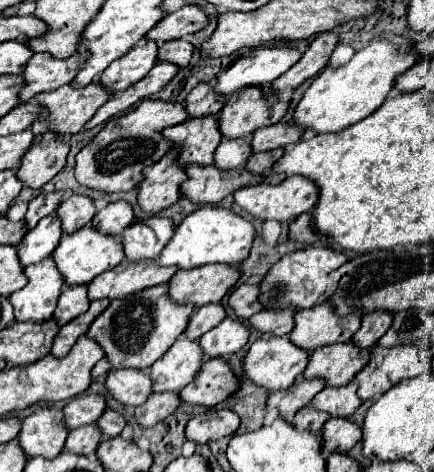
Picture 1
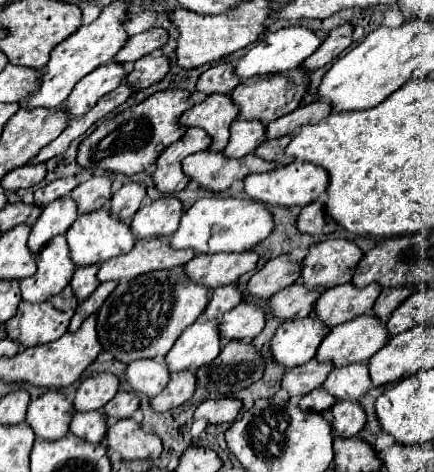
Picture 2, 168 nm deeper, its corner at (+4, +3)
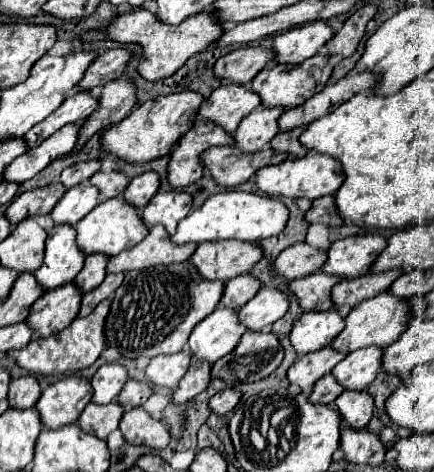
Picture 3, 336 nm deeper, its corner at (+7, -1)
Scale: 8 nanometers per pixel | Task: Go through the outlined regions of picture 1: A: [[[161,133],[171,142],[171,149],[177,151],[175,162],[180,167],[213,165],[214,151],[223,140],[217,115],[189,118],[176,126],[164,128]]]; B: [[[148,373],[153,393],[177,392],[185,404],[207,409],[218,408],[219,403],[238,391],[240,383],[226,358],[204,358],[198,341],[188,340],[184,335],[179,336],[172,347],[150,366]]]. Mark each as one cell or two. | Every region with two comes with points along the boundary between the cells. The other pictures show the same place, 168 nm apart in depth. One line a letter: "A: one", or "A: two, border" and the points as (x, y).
A: one
B: two, border (204, 358), (195, 375), (179, 393)

